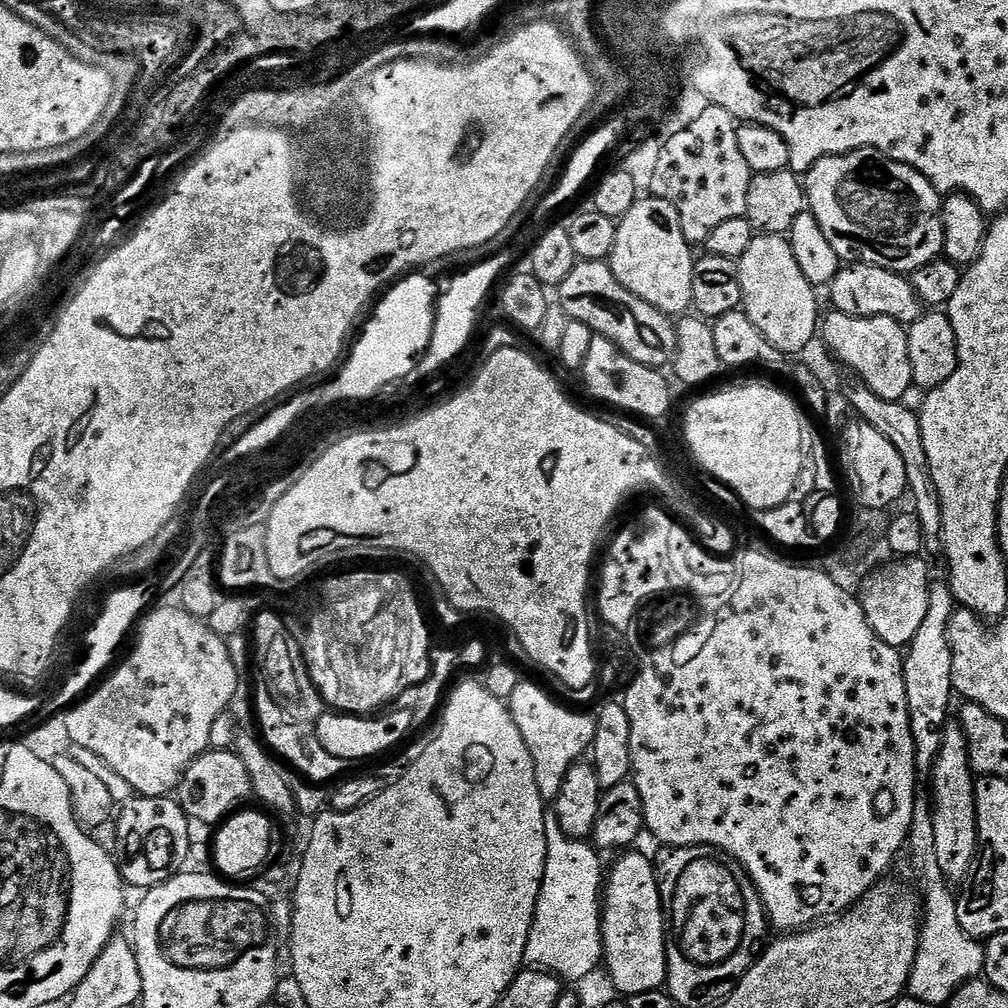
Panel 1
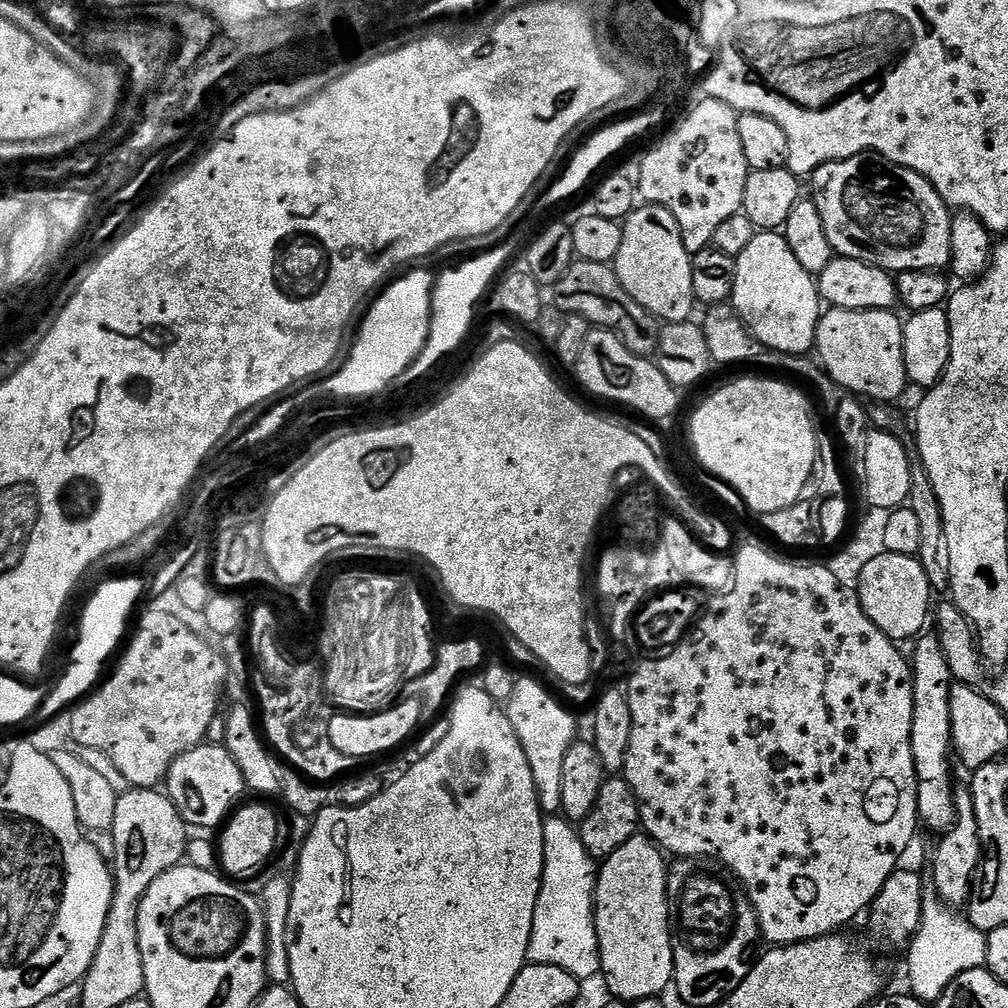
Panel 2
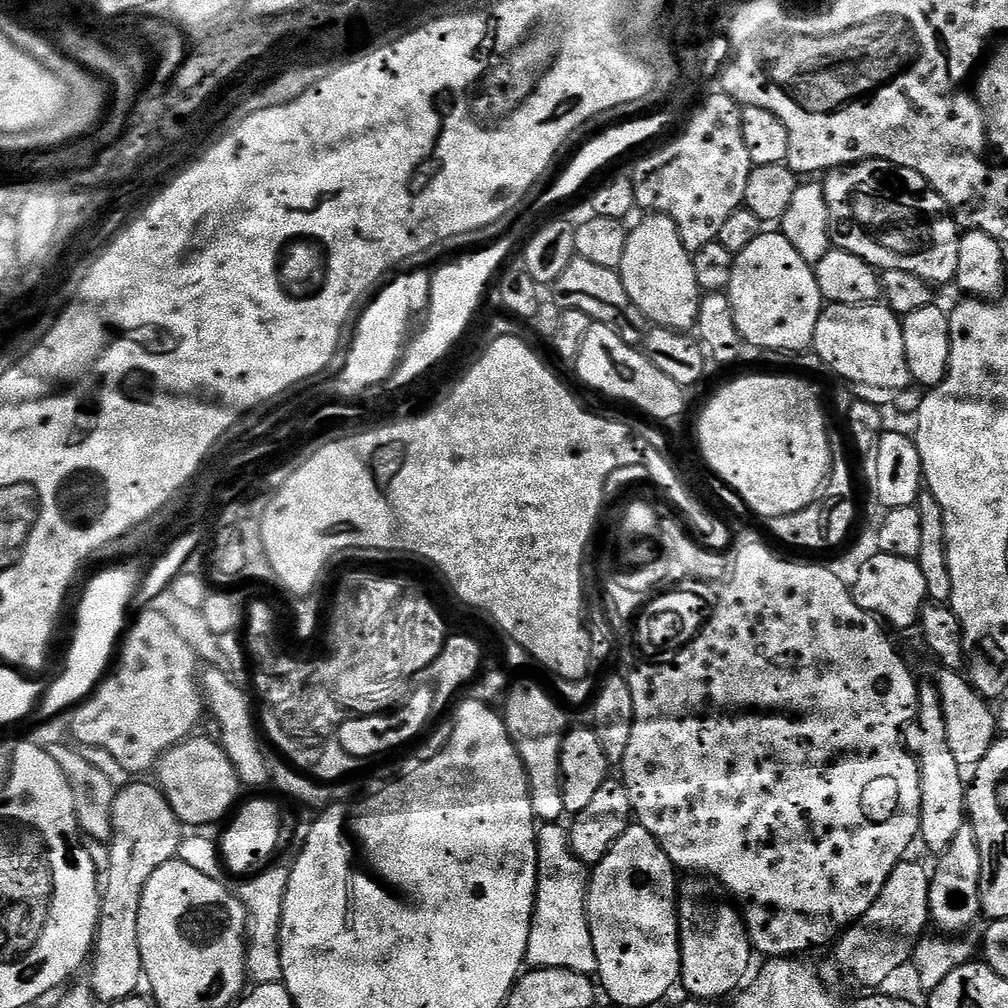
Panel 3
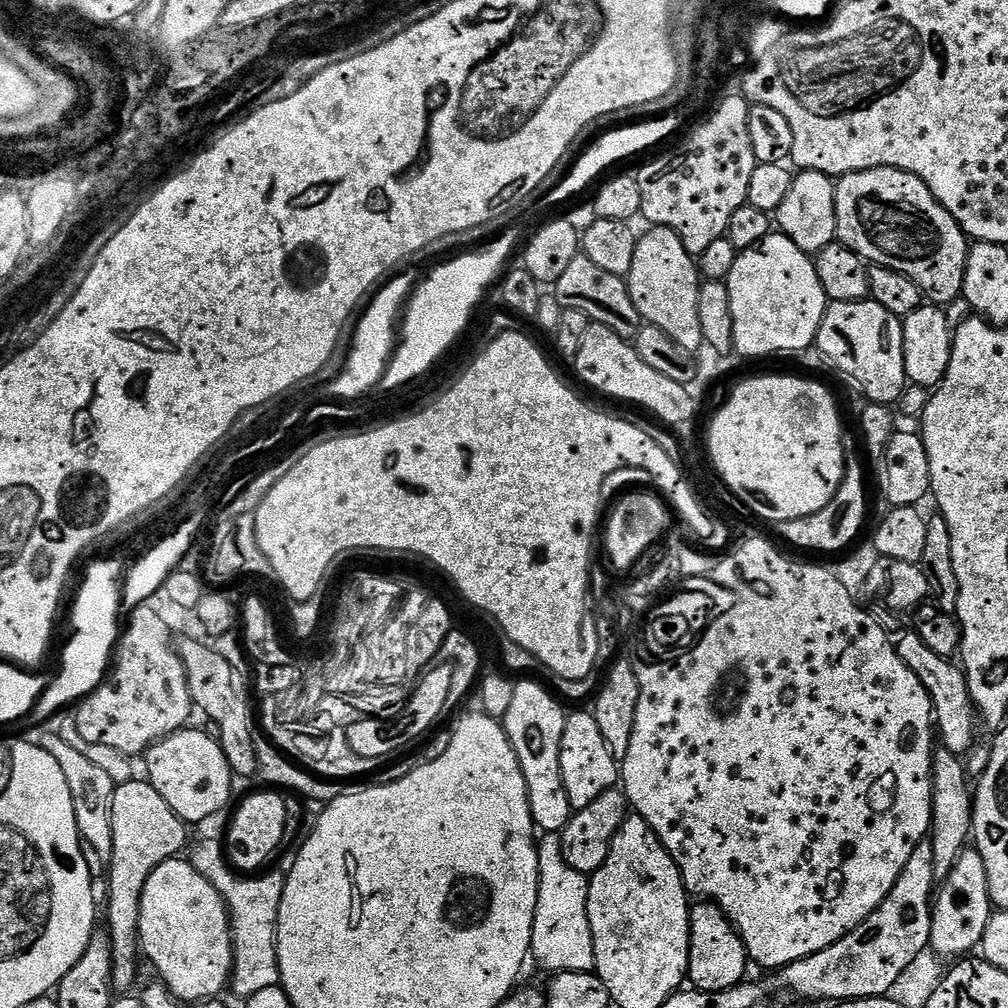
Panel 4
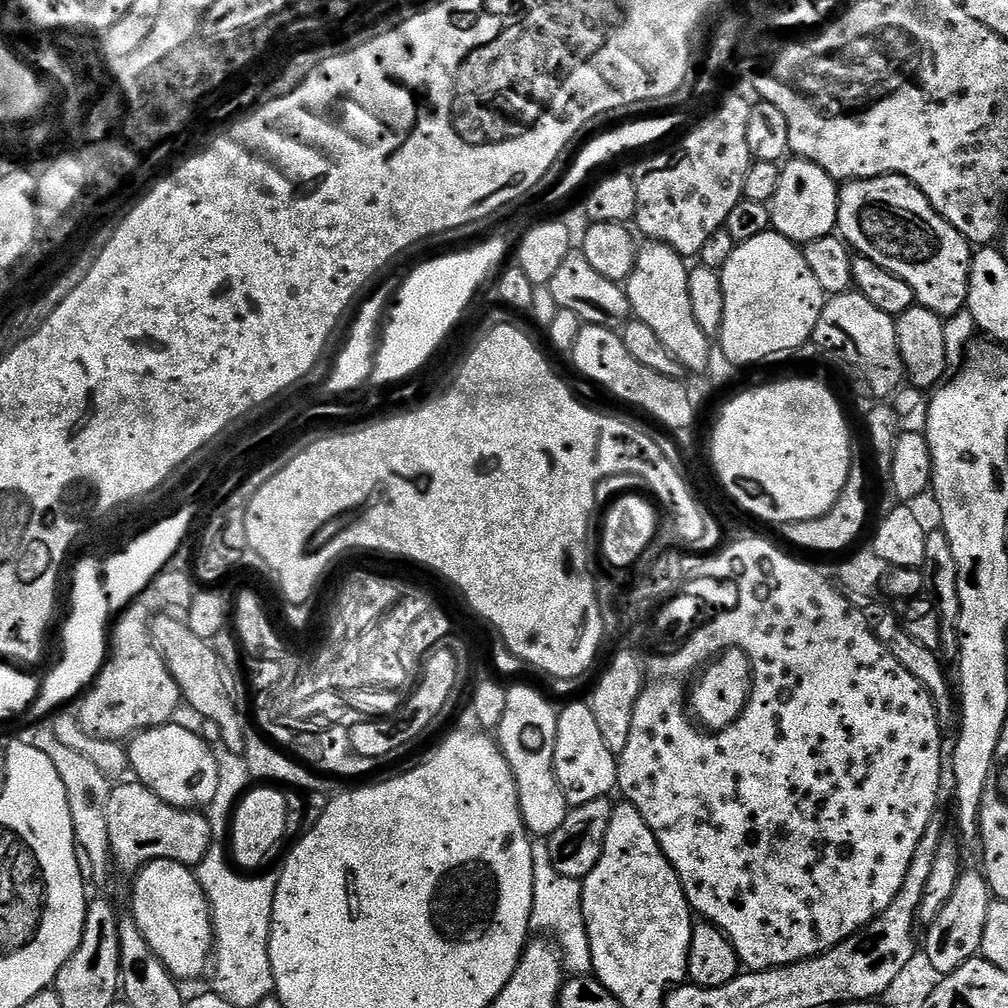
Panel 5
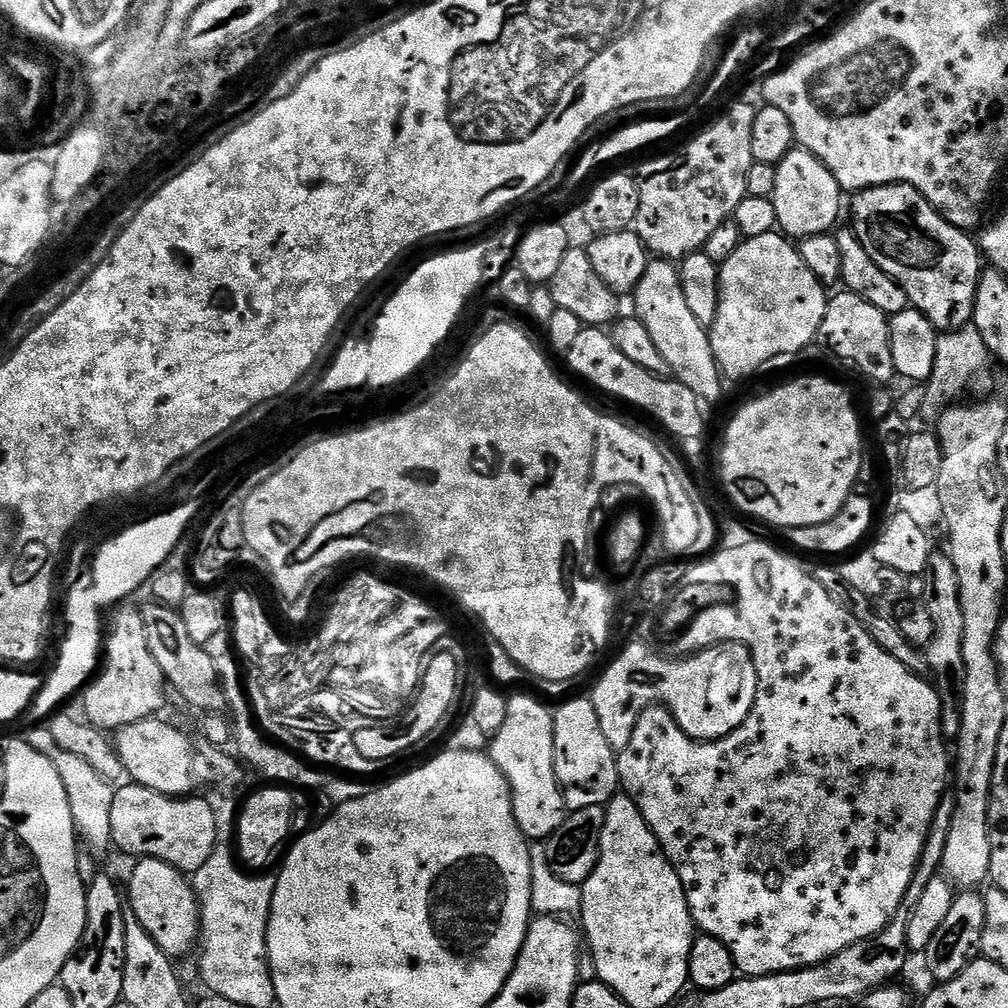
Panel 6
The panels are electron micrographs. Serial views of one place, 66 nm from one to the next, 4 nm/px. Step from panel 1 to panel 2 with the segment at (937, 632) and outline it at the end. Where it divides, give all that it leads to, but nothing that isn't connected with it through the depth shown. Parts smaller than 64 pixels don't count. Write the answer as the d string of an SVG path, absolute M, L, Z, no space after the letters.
M920 638L915 641L916 645L916 660L911 661L912 666L912 693L914 694L914 718L912 719L912 725L910 726L910 750L914 754L914 770L916 771L916 785L918 786L918 814L920 815L919 823L924 824L930 831L936 832L935 834L943 834L949 832L952 829L952 823L956 820L956 788L954 783L952 784L952 764L954 765L954 749L952 746L952 723L950 722L950 690L954 683L952 678L952 671L948 665L948 659L946 654L942 650L939 639L932 638L932 640L924 640Z

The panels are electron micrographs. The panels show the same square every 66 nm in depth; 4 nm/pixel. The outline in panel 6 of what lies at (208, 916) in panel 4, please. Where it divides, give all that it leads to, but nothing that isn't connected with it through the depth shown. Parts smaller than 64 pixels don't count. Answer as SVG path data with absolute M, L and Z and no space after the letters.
M140 858L132 868L126 898L133 904L138 922L171 958L184 956L197 943L200 935L200 903L196 901L195 887L179 872L175 863L164 858Z

